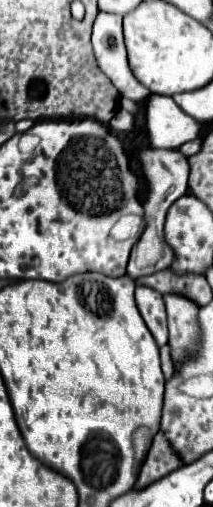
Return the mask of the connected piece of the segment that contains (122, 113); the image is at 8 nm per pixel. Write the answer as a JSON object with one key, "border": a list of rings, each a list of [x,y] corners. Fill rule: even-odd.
{"border":[[[119,110],[113,120],[109,122],[109,126],[115,130],[115,132],[127,132],[129,130],[129,112],[127,110]]]}

